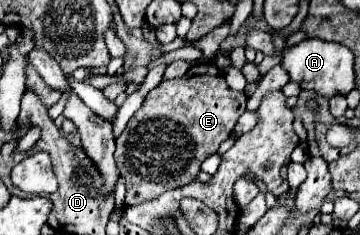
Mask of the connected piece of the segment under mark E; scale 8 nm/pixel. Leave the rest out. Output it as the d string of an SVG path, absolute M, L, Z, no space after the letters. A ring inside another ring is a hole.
M215 63L191 65L191 69L183 77L161 81L155 89L151 89L141 109L129 119L125 131L117 139L115 161L127 187L125 203L139 205L145 199L157 199L161 193L169 189L177 189L195 181L197 173L201 171L203 159L217 153L219 143L231 135L235 121L245 113L245 103L247 103L245 93L231 91L225 83L223 71L217 69Z

